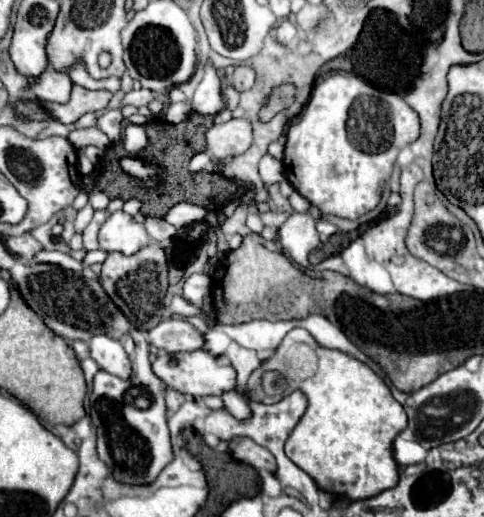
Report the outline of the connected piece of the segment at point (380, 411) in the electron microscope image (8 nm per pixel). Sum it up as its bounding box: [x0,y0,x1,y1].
[244,327,406,501]

